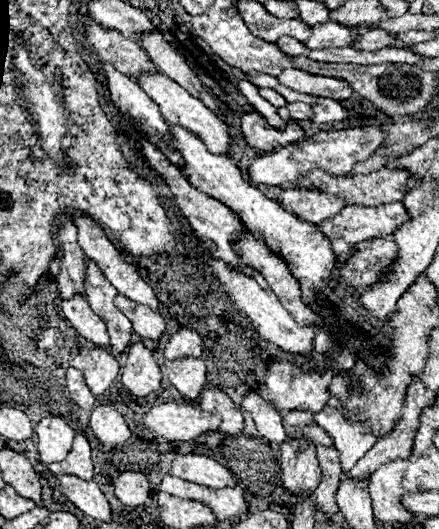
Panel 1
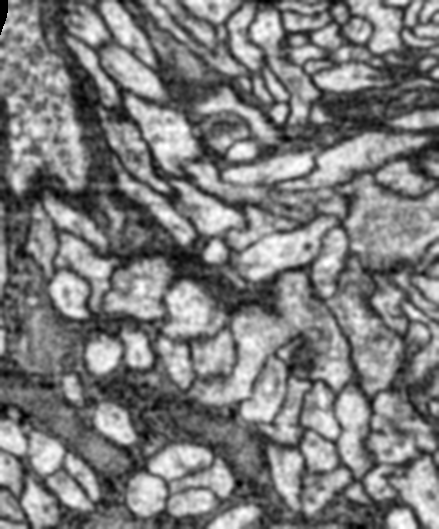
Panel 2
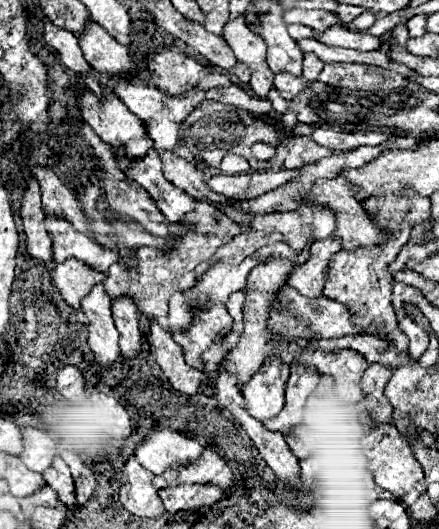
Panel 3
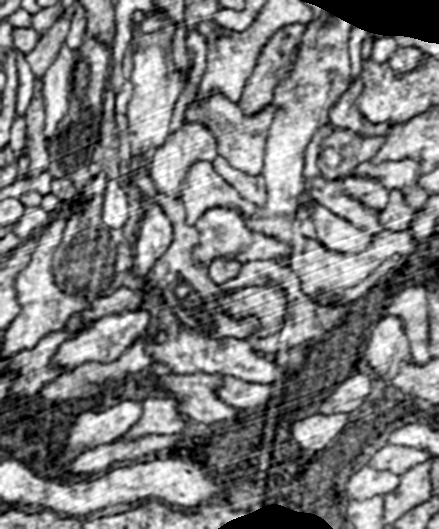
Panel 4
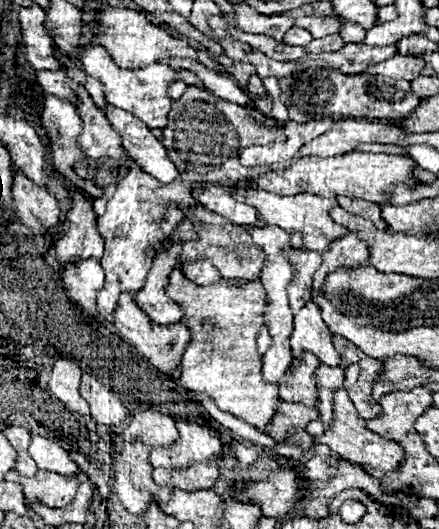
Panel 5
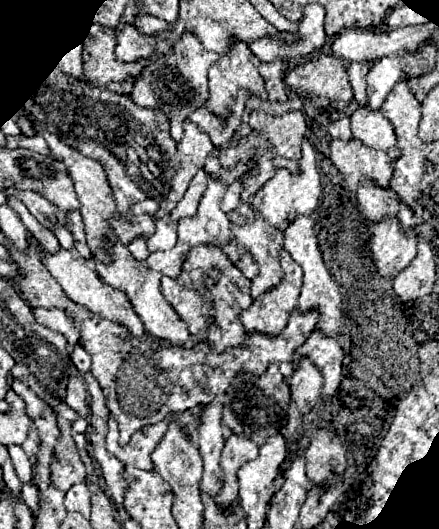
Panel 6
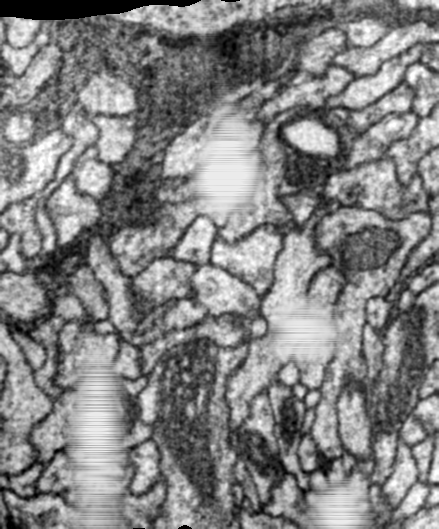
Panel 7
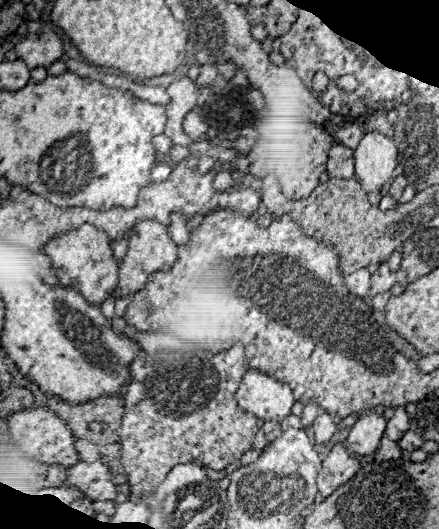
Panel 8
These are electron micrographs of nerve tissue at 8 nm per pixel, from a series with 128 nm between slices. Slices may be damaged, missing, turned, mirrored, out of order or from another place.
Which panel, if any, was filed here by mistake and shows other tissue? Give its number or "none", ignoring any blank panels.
8

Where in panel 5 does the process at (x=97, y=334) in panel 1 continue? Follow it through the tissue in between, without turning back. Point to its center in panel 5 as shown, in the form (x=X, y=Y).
(x=82, y=241)

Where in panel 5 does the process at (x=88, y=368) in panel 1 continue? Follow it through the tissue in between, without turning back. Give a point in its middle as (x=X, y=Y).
(x=84, y=282)

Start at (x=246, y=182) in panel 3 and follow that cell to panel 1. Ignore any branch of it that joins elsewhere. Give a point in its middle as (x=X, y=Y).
(x=338, y=153)

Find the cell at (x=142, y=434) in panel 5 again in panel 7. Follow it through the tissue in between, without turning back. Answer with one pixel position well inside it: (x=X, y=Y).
(x=91, y=177)

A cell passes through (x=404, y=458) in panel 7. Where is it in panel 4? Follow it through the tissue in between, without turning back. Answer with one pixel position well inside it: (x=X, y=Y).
(x=55, y=84)

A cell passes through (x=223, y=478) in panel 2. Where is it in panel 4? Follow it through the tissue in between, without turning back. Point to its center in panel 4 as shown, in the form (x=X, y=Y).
(x=411, y=304)

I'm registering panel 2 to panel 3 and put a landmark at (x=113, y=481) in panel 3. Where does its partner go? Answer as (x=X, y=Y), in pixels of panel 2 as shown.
(x=116, y=483)

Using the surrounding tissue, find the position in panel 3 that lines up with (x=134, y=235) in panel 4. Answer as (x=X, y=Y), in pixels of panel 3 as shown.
(x=239, y=172)

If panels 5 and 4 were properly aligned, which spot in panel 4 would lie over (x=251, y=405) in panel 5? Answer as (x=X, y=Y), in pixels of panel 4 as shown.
(x=369, y=258)

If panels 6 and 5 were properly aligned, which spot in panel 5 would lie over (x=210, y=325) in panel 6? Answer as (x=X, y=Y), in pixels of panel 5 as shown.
(x=189, y=212)

